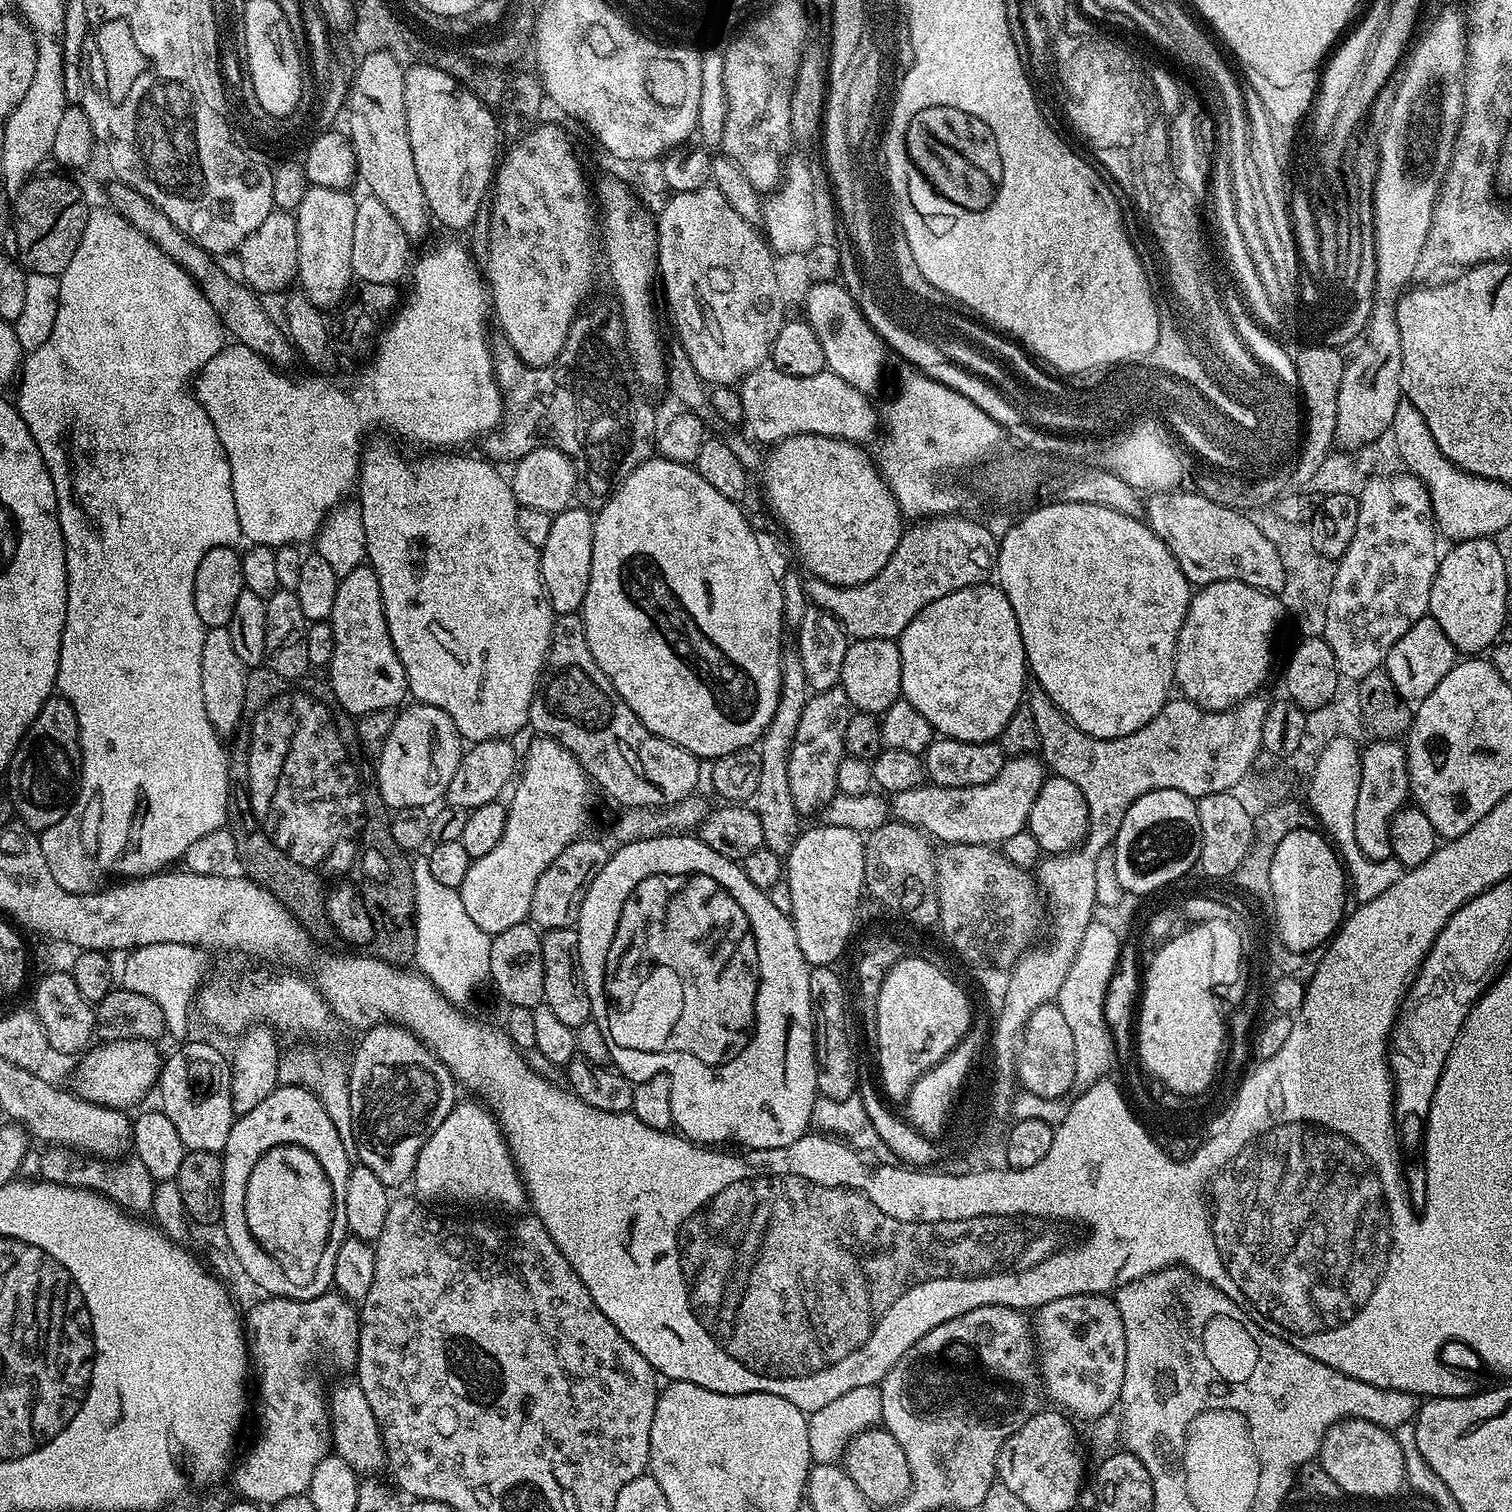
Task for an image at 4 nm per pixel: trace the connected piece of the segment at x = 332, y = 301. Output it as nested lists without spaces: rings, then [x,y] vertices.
[[[312,186],[309,187],[306,198],[302,198],[302,202],[294,209],[298,230],[298,284],[304,287],[301,288],[303,295],[308,297],[310,303],[321,310],[335,309],[345,299],[354,280],[350,250],[353,247],[357,201],[353,198],[351,200],[348,195],[347,191],[339,188]]]

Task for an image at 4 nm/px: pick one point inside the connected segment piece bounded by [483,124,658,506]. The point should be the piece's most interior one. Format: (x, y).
(540, 254)

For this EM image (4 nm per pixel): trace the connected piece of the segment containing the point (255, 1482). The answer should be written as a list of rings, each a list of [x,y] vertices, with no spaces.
[[[329,1290],[322,1296],[315,1296],[309,1300],[295,1300],[294,1298],[286,1298],[285,1296],[265,1295],[264,1300],[260,1300],[252,1309],[249,1310],[248,1316],[246,1312],[246,1328],[250,1333],[250,1352],[254,1357],[254,1364],[260,1367],[260,1437],[256,1440],[256,1445],[248,1452],[248,1457],[244,1460],[244,1465],[240,1468],[240,1473],[236,1476],[236,1488],[241,1497],[250,1500],[254,1504],[261,1506],[271,1506],[282,1502],[282,1498],[287,1496],[302,1496],[307,1493],[310,1486],[310,1478],[314,1478],[314,1466],[318,1466],[318,1462],[322,1462],[322,1458],[326,1458],[333,1451],[332,1447],[332,1417],[330,1415],[330,1400],[324,1396],[324,1384],[316,1377],[316,1368],[337,1368],[338,1371],[344,1372],[355,1369],[356,1359],[358,1358],[358,1350],[360,1349],[360,1318],[358,1308],[353,1301],[337,1294],[335,1291]]]

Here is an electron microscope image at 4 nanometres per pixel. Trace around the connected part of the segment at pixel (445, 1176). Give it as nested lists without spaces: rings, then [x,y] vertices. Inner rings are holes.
[[[457,1103],[450,1114],[446,1114],[442,1126],[430,1134],[426,1146],[422,1146],[414,1173],[414,1185],[421,1192],[419,1195],[445,1196],[448,1200],[477,1200],[480,1204],[497,1204],[500,1208],[520,1208],[523,1204],[525,1207],[524,1184],[520,1181],[520,1173],[516,1171],[512,1153],[508,1150],[508,1143],[504,1141],[504,1134],[495,1116],[479,1103],[471,1103]]]

